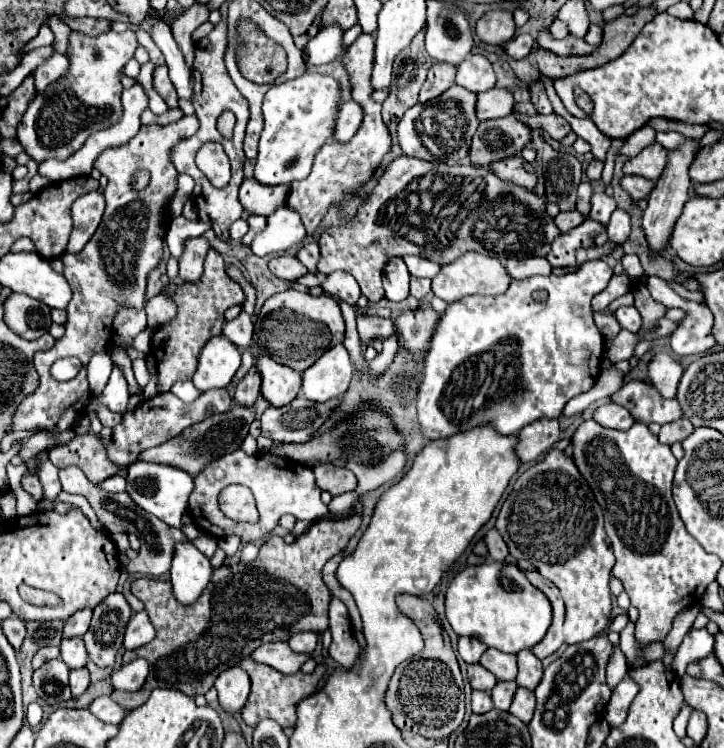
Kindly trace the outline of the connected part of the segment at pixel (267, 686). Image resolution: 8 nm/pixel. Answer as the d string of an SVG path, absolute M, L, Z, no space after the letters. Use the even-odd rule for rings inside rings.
M244 658L244 660L240 662L240 666L248 672L248 676L250 676L250 680L252 680L252 692L250 692L250 698L248 698L248 702L246 702L244 710L242 710L242 720L244 720L248 726L256 728L256 724L258 724L260 720L272 718L272 720L276 720L286 732L290 732L290 730L294 728L294 724L296 724L296 704L298 704L302 698L306 698L308 694L312 694L312 692L316 690L318 682L320 682L320 678L322 678L322 674L324 674L324 668L318 666L312 674L302 674L302 672L298 672L298 674L286 676L286 674L280 674L280 672L276 672L274 668L266 666L266 664L258 664L258 662L250 660L250 658Z

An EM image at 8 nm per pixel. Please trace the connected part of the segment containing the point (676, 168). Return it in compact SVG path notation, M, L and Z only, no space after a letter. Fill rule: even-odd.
M688 140L678 150L670 150L668 152L668 164L666 164L666 168L662 172L662 178L656 182L656 186L654 186L654 190L652 190L650 198L648 198L648 208L644 210L644 232L646 232L648 244L650 244L654 254L658 250L662 250L664 246L668 246L670 230L672 230L674 222L678 220L678 216L682 212L682 206L688 200L688 188L690 188L688 166L690 166L696 150L698 150L698 144L694 140Z

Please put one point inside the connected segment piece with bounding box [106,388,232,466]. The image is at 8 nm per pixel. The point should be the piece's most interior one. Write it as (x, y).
(154, 420)

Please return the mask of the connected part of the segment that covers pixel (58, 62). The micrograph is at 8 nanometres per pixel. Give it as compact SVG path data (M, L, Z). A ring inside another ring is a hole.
M54 54L48 62L38 66L34 70L34 80L36 80L36 92L44 92L48 84L54 84L56 80L64 78L68 74L68 58L64 54Z

